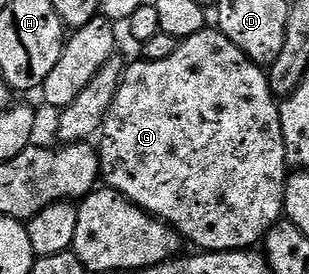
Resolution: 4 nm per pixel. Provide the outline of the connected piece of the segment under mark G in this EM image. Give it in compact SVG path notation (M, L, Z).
M216 28L200 30L195 36L178 41L175 52L167 56L167 60L126 65L121 83L117 85L117 95L107 112L105 122L99 131L99 157L101 159L101 178L108 189L119 192L129 202L135 203L140 210L146 210L155 218L161 219L173 227L186 243L194 242L201 252L220 252L222 250L248 250L256 247L264 239L270 228L282 221L285 213L285 180L287 163L285 161L285 145L283 144L283 128L281 127L281 111L278 99L273 97L266 71L256 66L227 36L223 36Z

